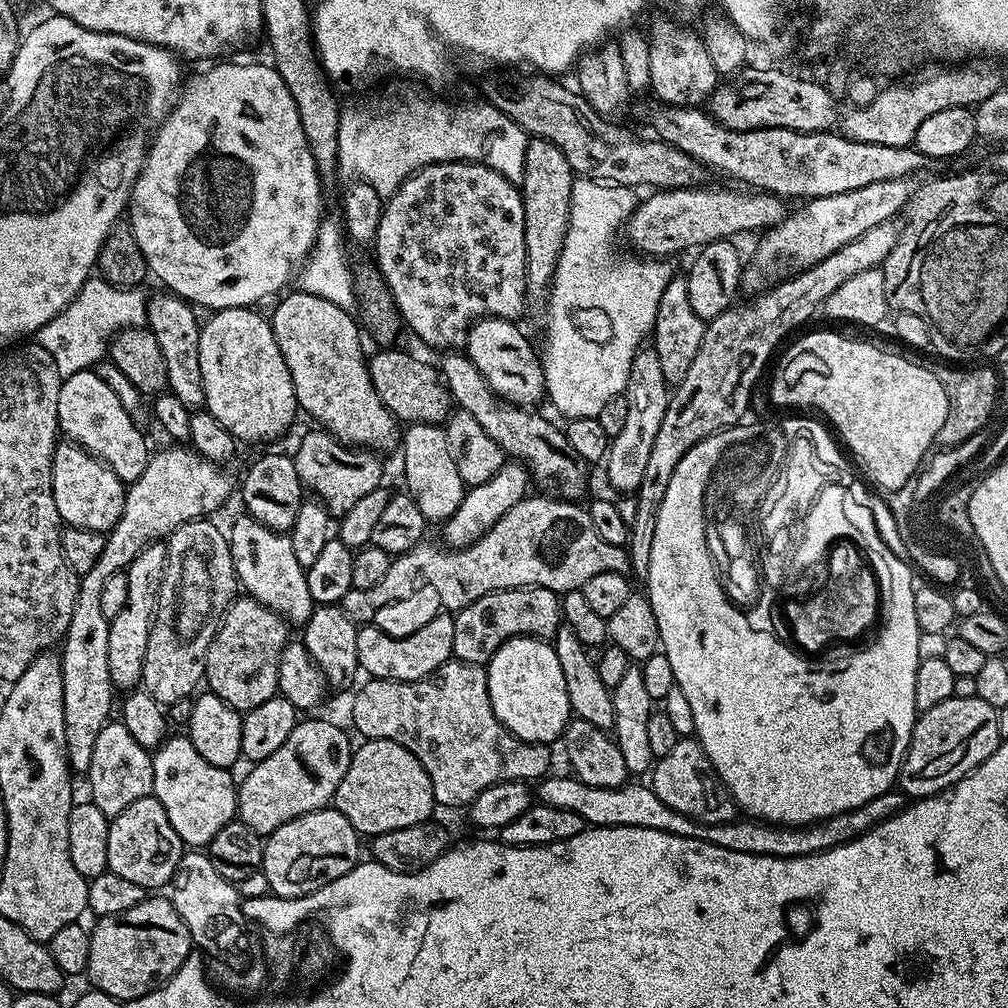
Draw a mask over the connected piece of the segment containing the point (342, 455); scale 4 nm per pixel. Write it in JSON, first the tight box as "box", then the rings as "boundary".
{"box":[291,430,384,518],"boundary":[[[315,430],[308,432],[296,444],[296,452],[291,453],[298,478],[305,489],[323,504],[329,517],[339,518],[346,510],[353,508],[370,490],[381,487],[384,468],[380,465],[381,457],[367,448],[357,448],[340,443],[339,438],[329,432]]]}

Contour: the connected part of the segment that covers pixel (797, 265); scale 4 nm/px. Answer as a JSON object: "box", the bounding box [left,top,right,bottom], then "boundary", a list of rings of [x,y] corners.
{"box":[743,178,918,294],"boundary":[[[896,178],[894,182],[873,182],[862,190],[846,190],[846,194],[830,194],[809,199],[800,209],[784,217],[781,224],[767,229],[759,237],[756,253],[744,265],[743,291],[748,294],[767,292],[773,285],[789,275],[790,270],[803,270],[822,262],[834,250],[854,242],[874,226],[899,217],[908,204],[908,199],[918,187],[912,178]]]}

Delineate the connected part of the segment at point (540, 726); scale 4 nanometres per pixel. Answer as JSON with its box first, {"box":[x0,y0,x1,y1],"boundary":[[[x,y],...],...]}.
{"box":[486,636,573,745],"boundary":[[[516,636],[507,640],[492,655],[486,665],[488,669],[488,689],[494,714],[504,723],[508,731],[527,744],[555,745],[563,737],[564,728],[573,719],[570,694],[566,694],[566,678],[562,678],[562,666],[558,666],[558,654],[549,641],[538,640],[534,636]]]}

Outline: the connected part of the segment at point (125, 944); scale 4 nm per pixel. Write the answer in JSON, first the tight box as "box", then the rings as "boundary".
{"box":[87,894,194,1000],"boundary":[[[160,894],[149,895],[142,902],[138,902],[138,906],[130,906],[130,910],[122,910],[122,914],[114,914],[113,916],[102,916],[95,921],[96,929],[93,927],[90,932],[90,962],[88,963],[87,979],[92,979],[91,987],[98,992],[105,992],[108,996],[113,996],[116,1000],[136,1000],[140,996],[145,996],[147,992],[152,992],[161,984],[165,984],[182,966],[182,962],[193,951],[194,945],[190,934],[186,930],[186,926],[182,922],[182,918],[178,914],[178,910],[174,910],[171,899],[160,897]]]}

